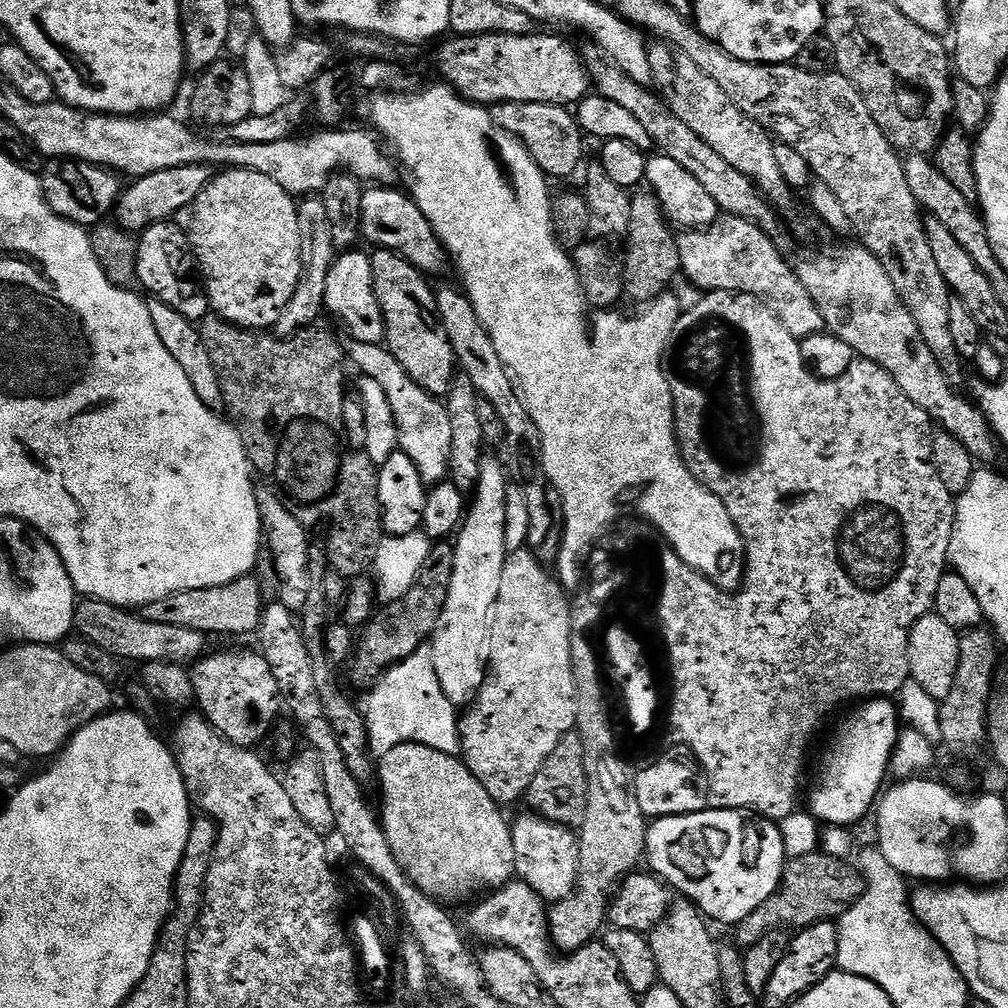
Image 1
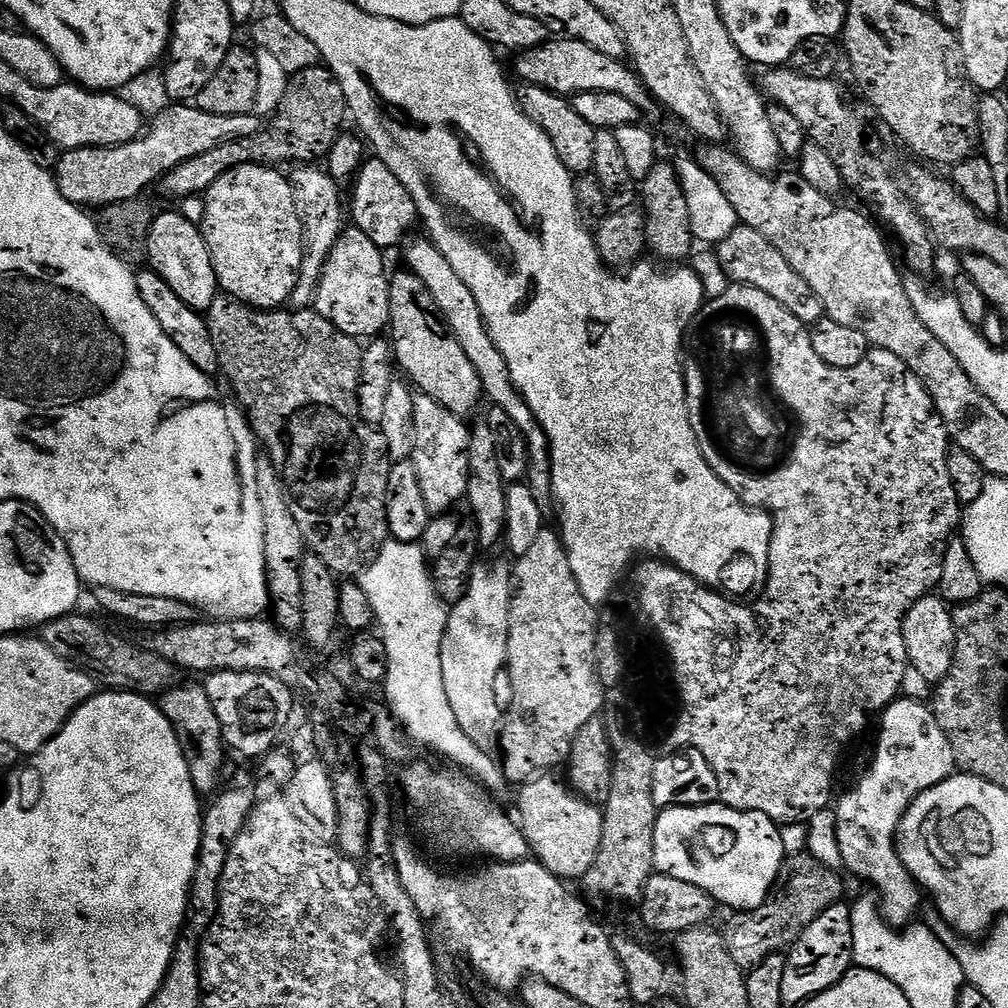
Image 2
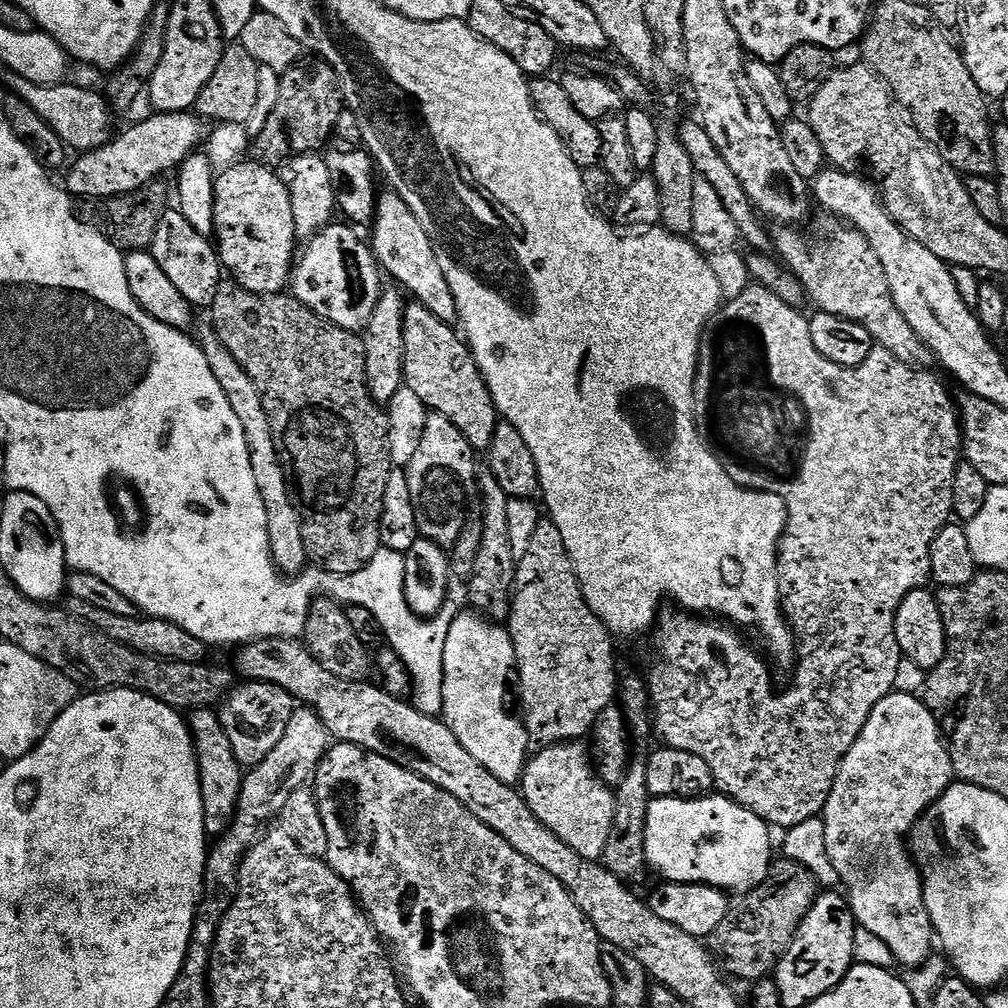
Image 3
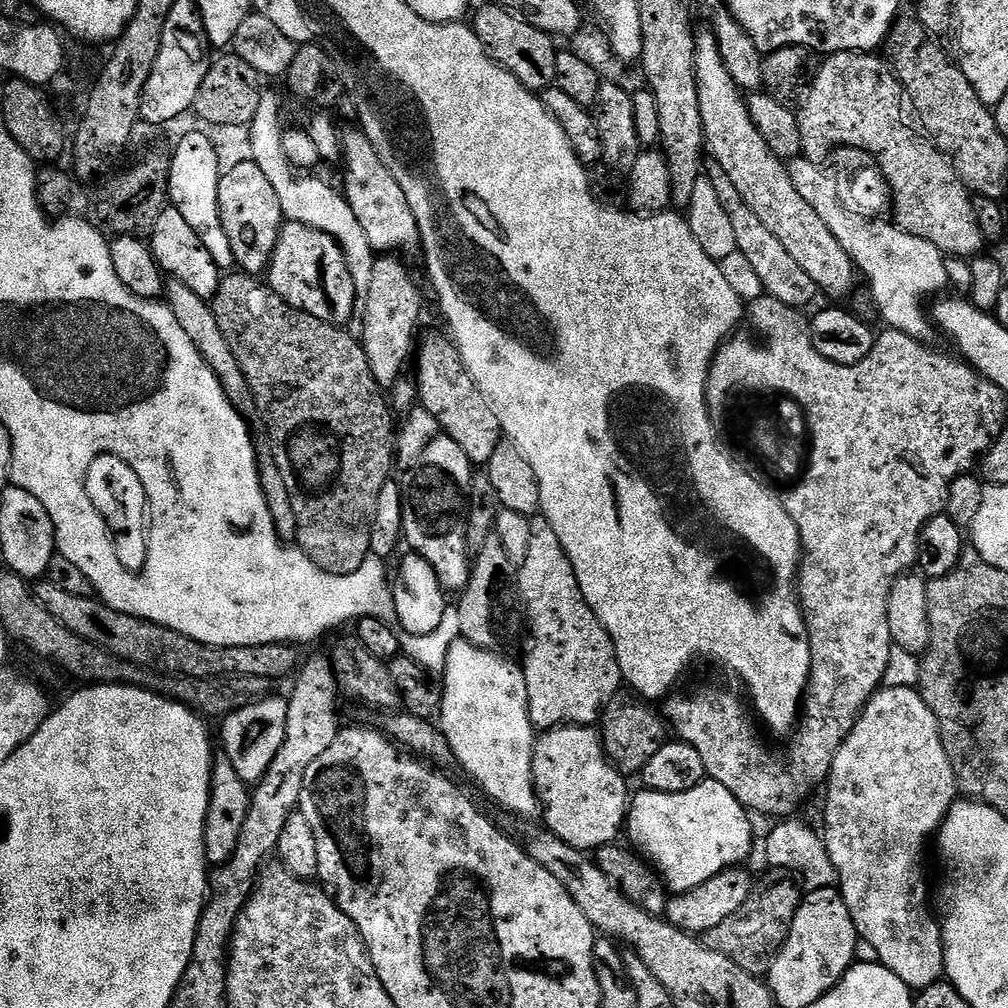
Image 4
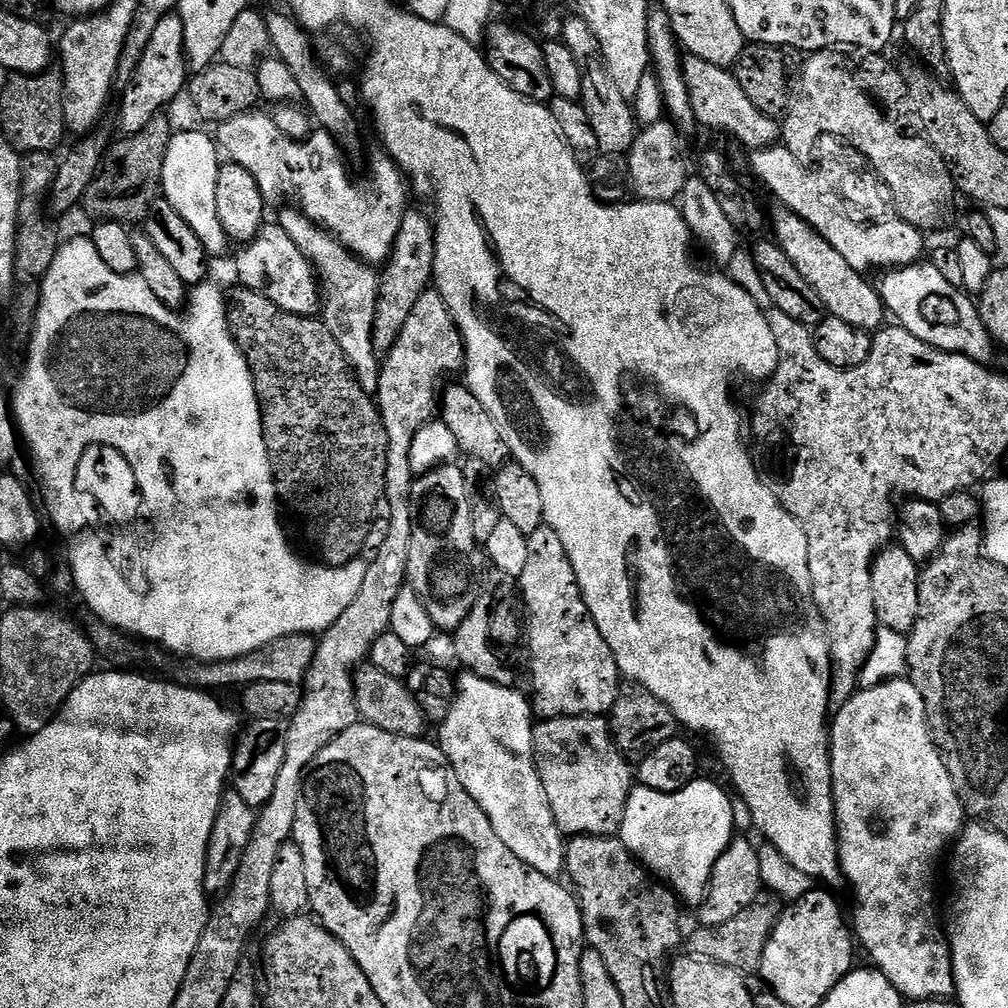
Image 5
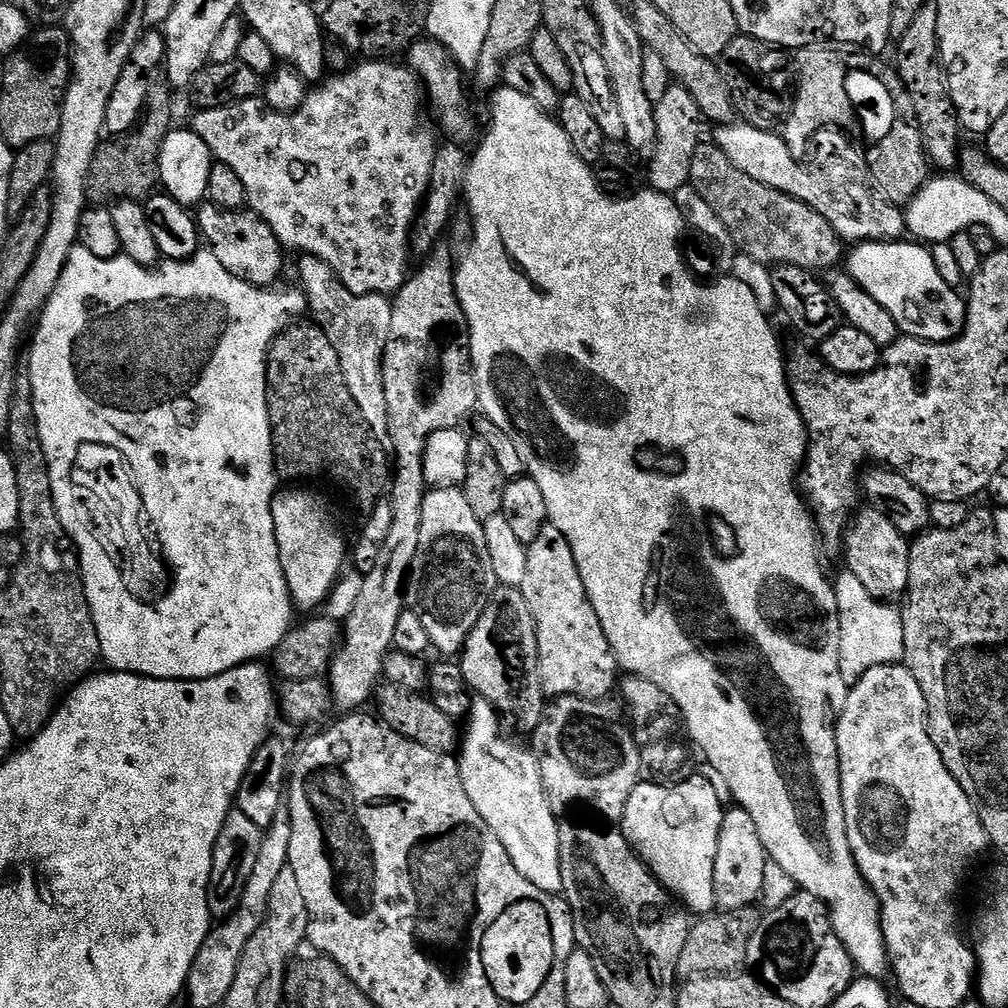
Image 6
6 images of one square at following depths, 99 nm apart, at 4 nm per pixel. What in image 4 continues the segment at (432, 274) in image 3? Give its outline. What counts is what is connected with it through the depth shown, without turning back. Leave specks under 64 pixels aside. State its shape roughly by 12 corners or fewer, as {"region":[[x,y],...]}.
{"region":[[341,131],[342,193],[376,254],[420,252],[420,231],[378,150]]}

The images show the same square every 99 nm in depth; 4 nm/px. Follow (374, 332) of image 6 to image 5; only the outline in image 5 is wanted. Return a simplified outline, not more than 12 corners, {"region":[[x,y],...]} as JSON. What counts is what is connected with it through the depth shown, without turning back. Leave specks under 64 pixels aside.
{"region":[[299,209],[278,223],[316,269],[323,322],[376,393],[379,275]]}

